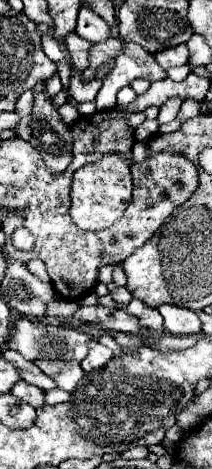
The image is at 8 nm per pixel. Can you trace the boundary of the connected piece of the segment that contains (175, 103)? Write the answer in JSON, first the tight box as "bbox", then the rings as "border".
{"bbox":[157,98,182,124],"border":[[[170,98],[167,102],[160,108],[157,120],[159,124],[165,124],[174,120],[180,110],[182,101],[179,98]]]}

